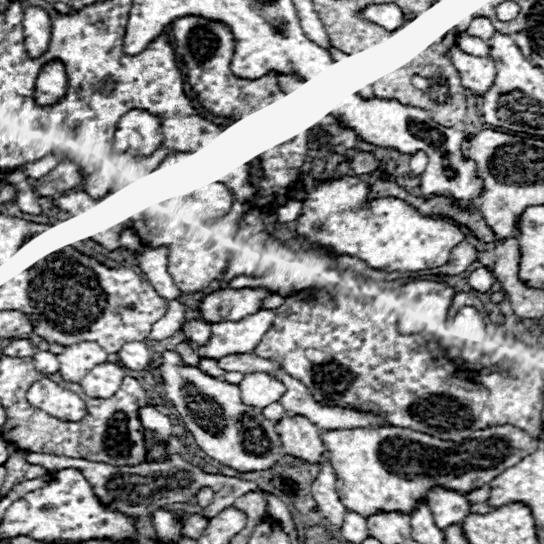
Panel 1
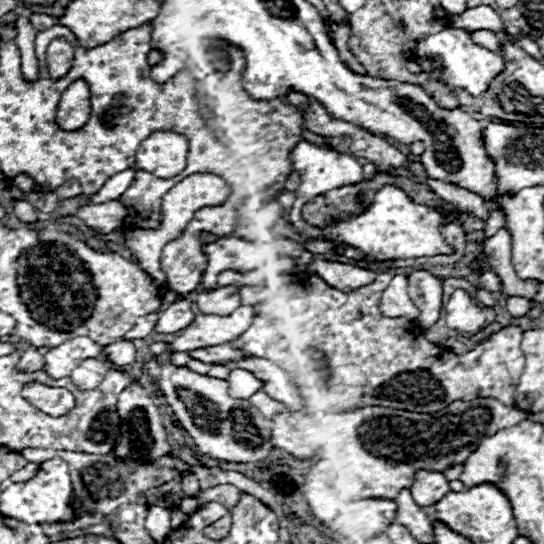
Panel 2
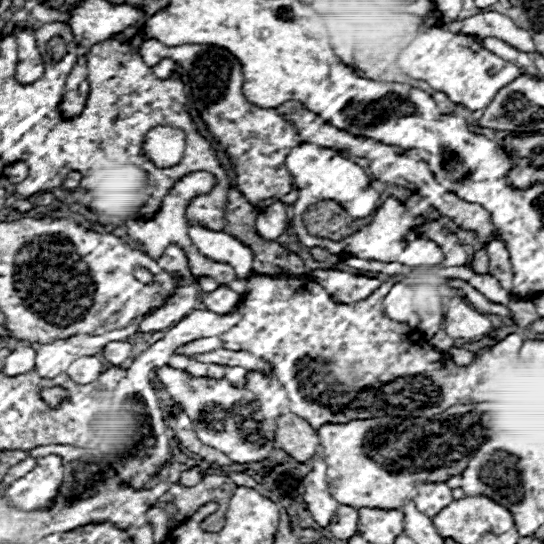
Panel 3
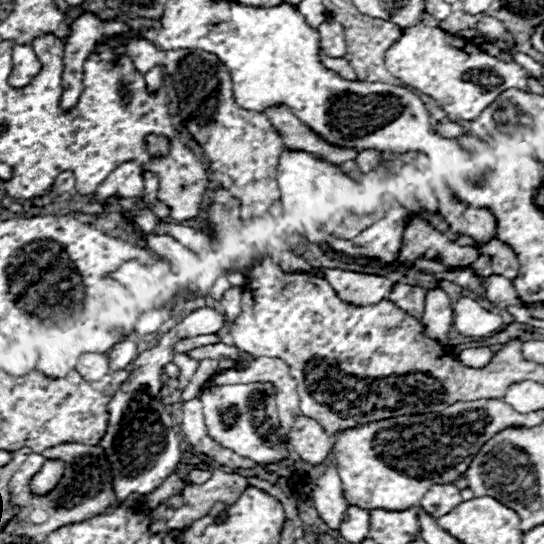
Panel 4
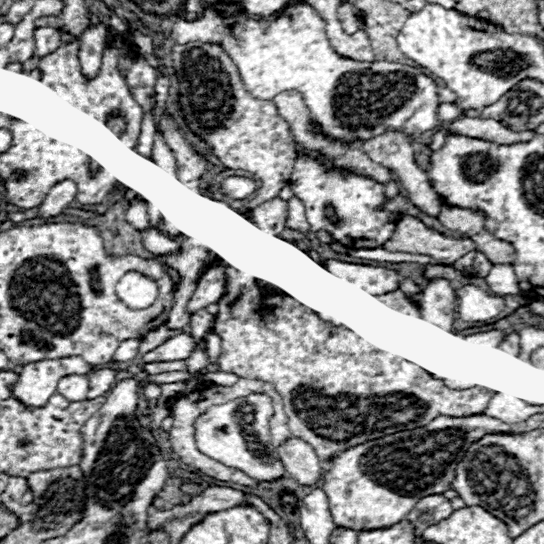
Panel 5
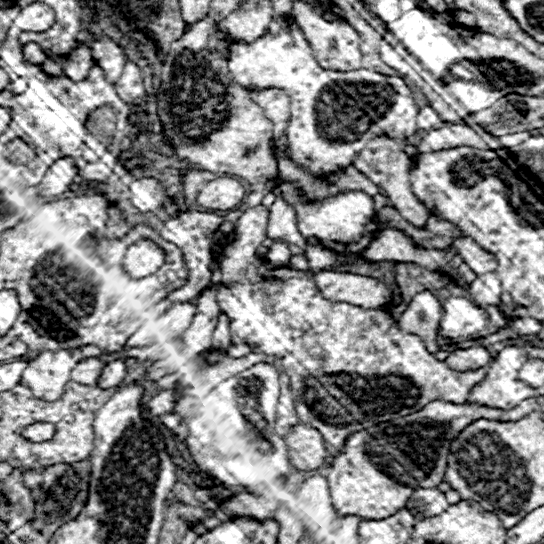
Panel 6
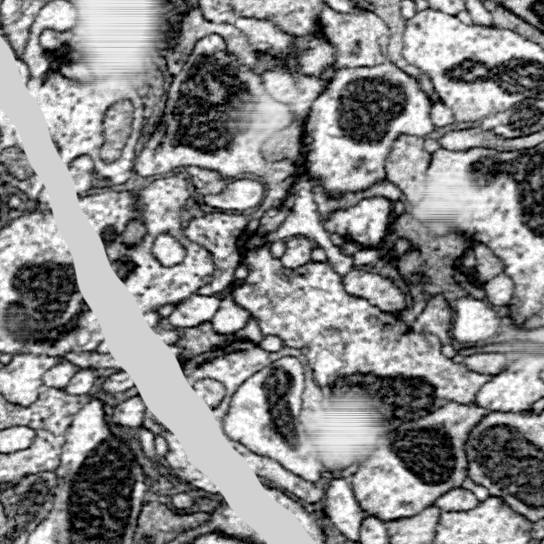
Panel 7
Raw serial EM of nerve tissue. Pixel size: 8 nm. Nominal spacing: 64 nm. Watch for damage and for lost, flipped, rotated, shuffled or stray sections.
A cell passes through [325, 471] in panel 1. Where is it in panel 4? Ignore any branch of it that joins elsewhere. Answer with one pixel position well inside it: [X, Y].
[328, 497]

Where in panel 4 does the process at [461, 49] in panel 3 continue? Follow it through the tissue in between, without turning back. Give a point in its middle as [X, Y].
[435, 62]

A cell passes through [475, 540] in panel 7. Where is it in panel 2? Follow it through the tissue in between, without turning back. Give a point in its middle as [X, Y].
[487, 517]

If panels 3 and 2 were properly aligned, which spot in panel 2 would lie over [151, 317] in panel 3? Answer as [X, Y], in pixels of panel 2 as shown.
[153, 323]

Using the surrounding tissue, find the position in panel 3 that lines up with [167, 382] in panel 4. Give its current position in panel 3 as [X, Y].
[159, 385]

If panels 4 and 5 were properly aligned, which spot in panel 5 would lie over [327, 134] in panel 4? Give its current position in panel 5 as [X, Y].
[342, 118]

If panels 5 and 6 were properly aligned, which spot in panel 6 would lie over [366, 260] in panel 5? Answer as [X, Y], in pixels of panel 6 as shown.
[352, 267]

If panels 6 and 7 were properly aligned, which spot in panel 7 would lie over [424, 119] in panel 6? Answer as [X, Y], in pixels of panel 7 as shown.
[443, 118]

